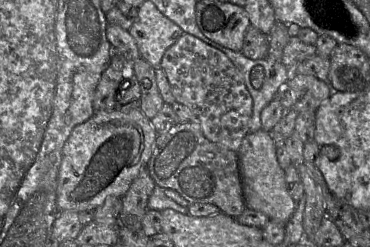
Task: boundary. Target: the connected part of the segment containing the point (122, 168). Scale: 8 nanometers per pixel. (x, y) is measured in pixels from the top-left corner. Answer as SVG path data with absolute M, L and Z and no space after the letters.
M140 109L97 111L87 121L75 126L62 150L56 190L58 211L93 211L108 197L122 198L151 158L157 135L151 121Z

